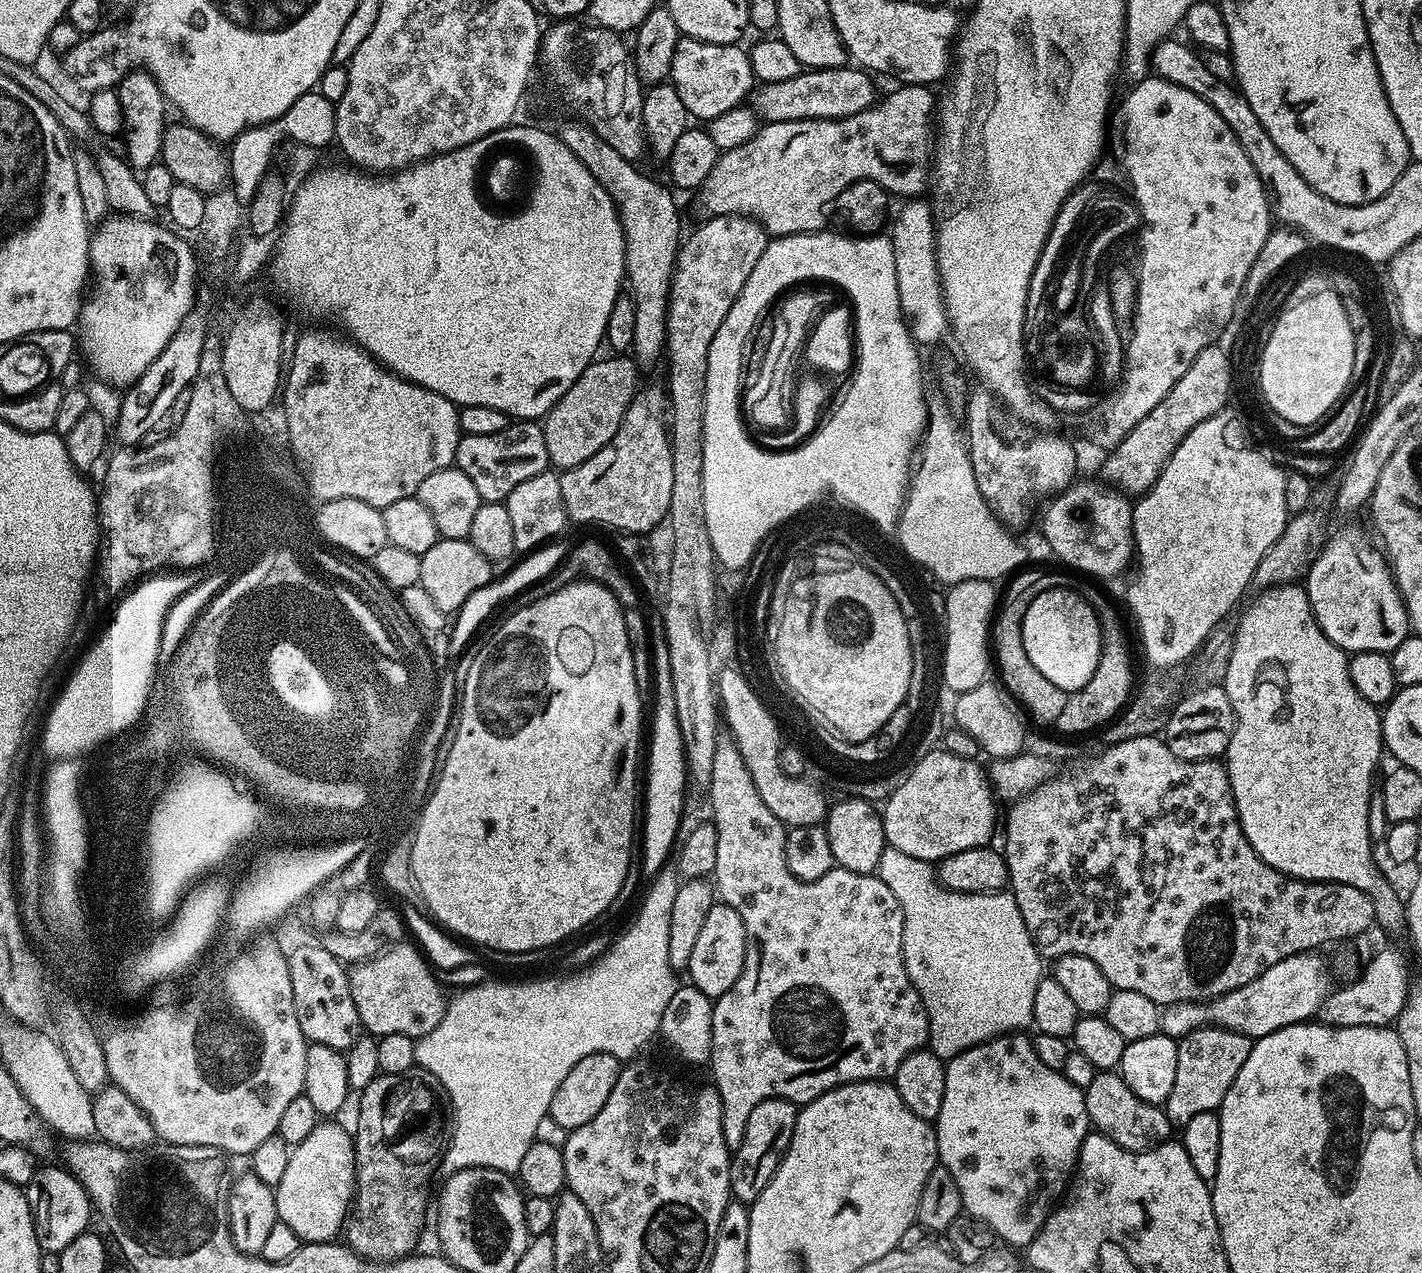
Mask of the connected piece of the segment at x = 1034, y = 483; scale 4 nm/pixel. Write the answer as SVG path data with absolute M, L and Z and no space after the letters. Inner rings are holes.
M974 387L967 393L966 415L962 420L962 428L966 433L968 457L974 466L974 478L978 482L978 490L982 490L982 498L992 508L995 516L1009 529L1017 530L1028 520L1032 512L1032 499L1035 496L1047 497L1049 494L1064 491L1073 483L1076 472L1076 448L1056 430L1037 430L1027 428L1016 416L1011 416L1000 405L1000 400L992 392L984 388Z

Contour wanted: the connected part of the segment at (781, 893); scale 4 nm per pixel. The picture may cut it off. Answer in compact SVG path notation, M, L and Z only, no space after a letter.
M721 734L714 746L714 767L710 770L710 782L706 786L708 804L712 807L710 819L718 830L718 862L714 873L716 895L723 903L729 904L738 914L742 914L742 922L746 926L746 958L742 966L742 974L738 982L726 994L715 997L712 1005L712 1080L722 1102L722 1134L726 1138L726 1146L735 1150L742 1142L742 1134L746 1134L746 1122L750 1119L750 1110L758 1106L758 1102L766 1102L770 1098L782 1098L791 1104L803 1106L814 1098L826 1094L843 1084L859 1080L887 1080L895 1077L898 1066L902 1066L902 1058L911 1052L919 1052L928 1043L928 1015L920 1000L918 990L914 990L914 982L910 982L910 974L906 974L904 965L904 915L898 898L890 891L890 886L882 882L879 875L854 874L845 868L833 867L822 878L817 880L799 880L790 874L790 866L786 866L786 826L774 814L770 814L766 802L758 798L758 790L746 764L742 762L742 754L738 754L738 746L731 736Z

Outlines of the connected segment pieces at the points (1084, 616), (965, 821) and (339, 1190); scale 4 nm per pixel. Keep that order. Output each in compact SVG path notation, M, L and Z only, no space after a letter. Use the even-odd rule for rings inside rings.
M1068 586L1046 590L1028 603L1026 618L1022 622L1022 643L1034 668L1067 693L1076 692L1090 682L1094 670L1098 670L1098 658L1102 654L1102 634L1096 612L1079 591L1071 592Z
M943 750L928 752L909 772L906 779L890 797L882 804L884 818L884 839L887 847L902 850L902 854L910 854L910 858L922 858L929 862L939 862L950 854L958 854L962 850L983 848L989 843L992 831L997 831L996 804L997 797L988 783L988 773L979 768L976 760L958 758L958 754L950 754Z
M320 1122L308 1137L290 1151L286 1174L278 1182L276 1193L276 1215L278 1220L290 1226L300 1242L323 1244L332 1242L341 1235L350 1215L352 1197L356 1195L356 1146L354 1136L336 1122Z

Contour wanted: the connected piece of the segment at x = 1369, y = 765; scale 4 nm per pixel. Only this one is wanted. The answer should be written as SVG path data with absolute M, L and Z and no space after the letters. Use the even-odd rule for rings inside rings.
M1299 583L1285 584L1279 588L1270 588L1259 593L1260 596L1248 609L1244 612L1244 617L1240 620L1240 625L1234 628L1234 635L1232 637L1232 646L1230 651L1227 653L1228 665L1224 668L1224 680L1222 679L1222 687L1225 694L1230 698L1230 706L1232 707L1232 713L1236 716L1236 725L1234 726L1234 734L1230 738L1230 746L1226 753L1226 767L1228 769L1228 777L1230 778L1230 790L1234 794L1234 802L1236 803L1236 813L1240 819L1240 825L1244 831L1244 837L1250 842L1250 846L1254 846L1254 850L1258 854L1258 858L1262 858L1262 862L1266 862L1274 870L1278 870L1282 874L1292 876L1295 880L1322 880L1325 882L1331 882L1334 884L1345 884L1346 886L1358 886L1358 890L1362 890L1367 896L1372 899L1374 906L1376 907L1376 924L1379 927L1389 928L1392 932L1403 933L1406 928L1406 904L1399 896L1398 893L1392 889L1392 884L1383 876L1382 873L1376 869L1376 860L1372 857L1372 849L1374 849L1374 843L1370 838L1370 831L1367 825L1369 821L1370 813L1370 800L1374 791L1374 784L1372 785L1372 779L1376 776L1376 767L1380 764L1380 752L1385 751L1384 746L1384 732L1380 729L1380 722L1382 719L1382 712L1379 707L1370 702L1366 702L1366 698L1362 698L1362 694L1358 694L1358 690L1354 690L1354 682L1350 682L1350 670L1348 669L1348 658L1349 653L1343 652L1338 646L1334 646L1334 642L1330 642L1330 638L1326 638L1326 634L1322 634L1322 630L1318 626L1318 622L1314 618L1312 613L1312 607L1308 601L1308 593Z

